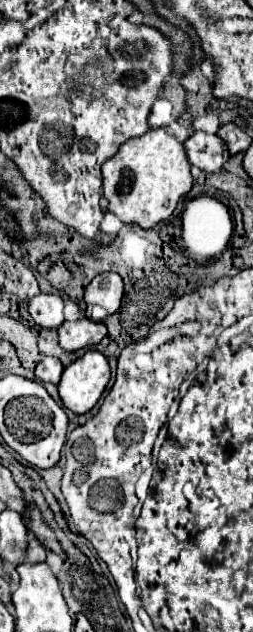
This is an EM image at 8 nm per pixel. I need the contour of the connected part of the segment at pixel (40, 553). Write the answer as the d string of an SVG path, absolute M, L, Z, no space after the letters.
M30 539L26 561L28 563L42 563L42 561L46 561L46 549L44 549L44 545L38 539Z

